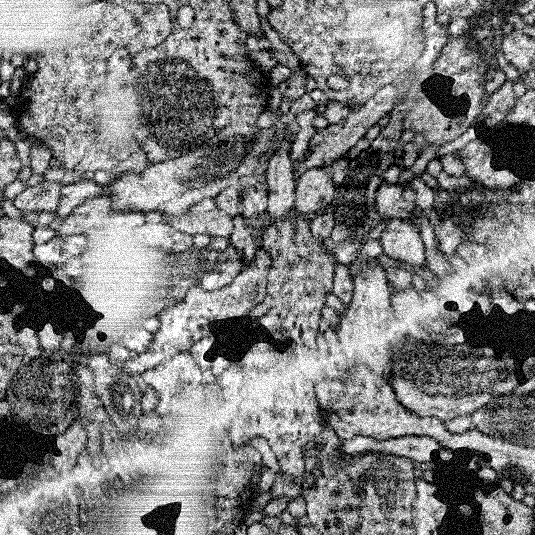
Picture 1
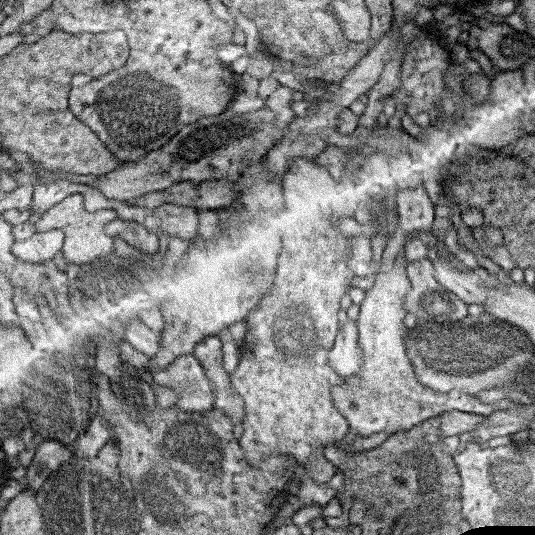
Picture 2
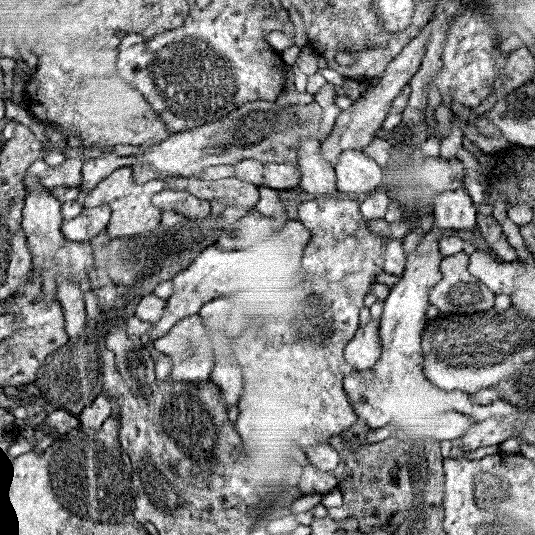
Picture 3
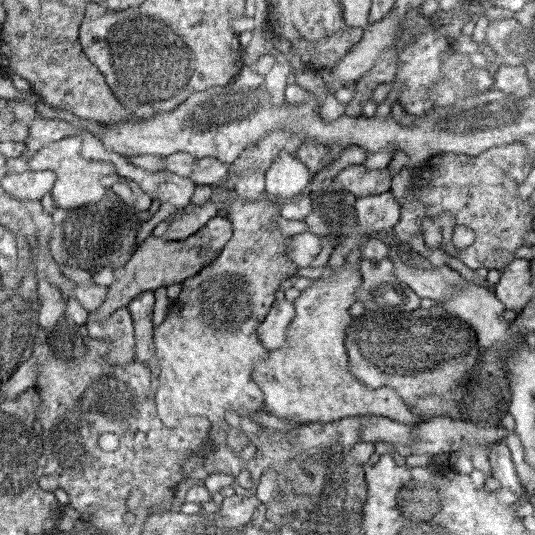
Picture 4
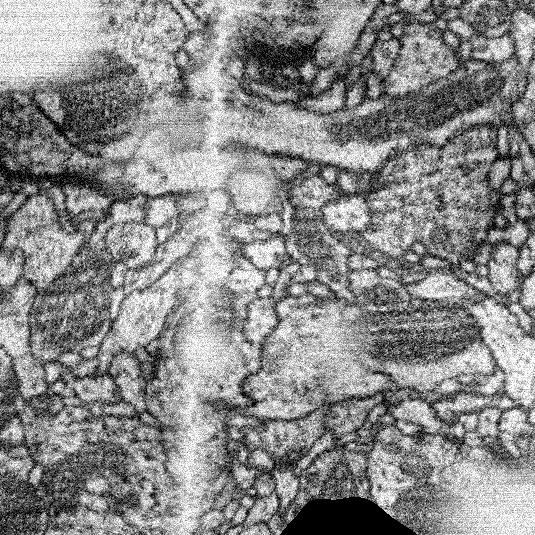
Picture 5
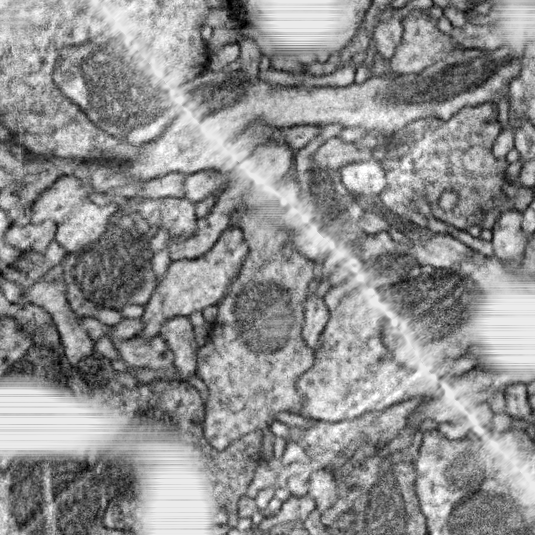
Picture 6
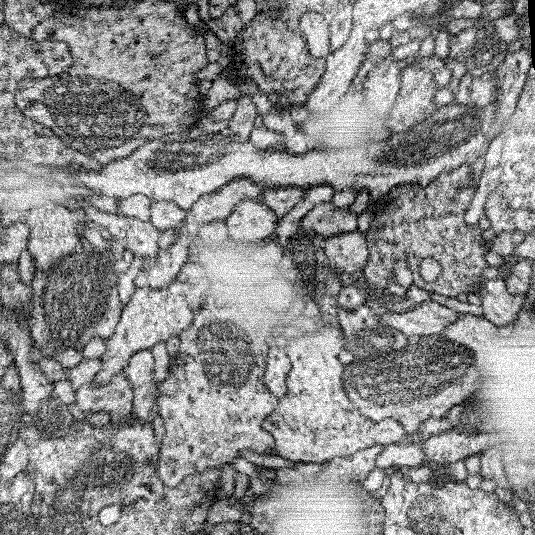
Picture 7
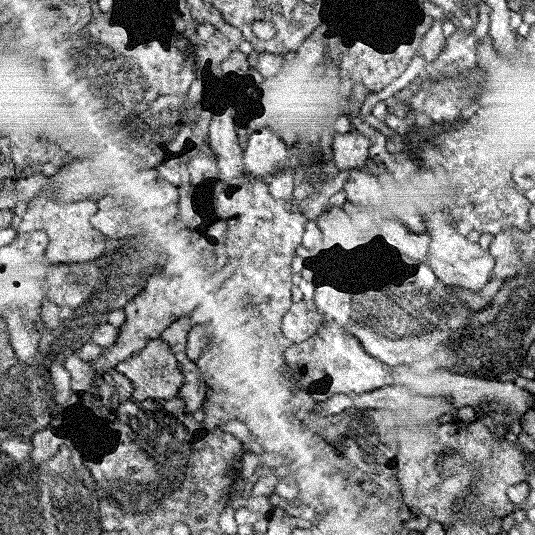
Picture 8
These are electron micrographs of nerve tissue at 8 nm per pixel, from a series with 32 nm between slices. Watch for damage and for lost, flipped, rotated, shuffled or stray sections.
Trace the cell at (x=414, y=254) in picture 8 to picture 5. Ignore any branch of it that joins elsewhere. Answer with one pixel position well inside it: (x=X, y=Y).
(x=440, y=286)

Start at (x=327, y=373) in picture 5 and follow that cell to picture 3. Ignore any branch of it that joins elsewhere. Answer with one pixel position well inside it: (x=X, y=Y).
(x=393, y=391)

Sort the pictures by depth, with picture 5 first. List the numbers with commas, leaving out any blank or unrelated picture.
5, 6, 7, 4, 2, 3, 1, 8

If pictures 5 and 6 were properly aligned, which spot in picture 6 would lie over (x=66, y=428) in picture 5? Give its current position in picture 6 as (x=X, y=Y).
(x=117, y=397)

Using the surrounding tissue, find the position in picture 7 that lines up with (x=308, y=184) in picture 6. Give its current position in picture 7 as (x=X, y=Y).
(x=290, y=251)

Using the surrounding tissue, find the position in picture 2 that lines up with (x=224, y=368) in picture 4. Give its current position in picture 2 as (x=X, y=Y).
(x=307, y=405)

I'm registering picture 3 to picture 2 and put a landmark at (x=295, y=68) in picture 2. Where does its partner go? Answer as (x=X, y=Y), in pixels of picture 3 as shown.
(x=338, y=65)

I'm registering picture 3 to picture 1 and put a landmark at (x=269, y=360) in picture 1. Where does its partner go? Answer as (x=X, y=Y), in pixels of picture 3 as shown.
(x=298, y=333)

